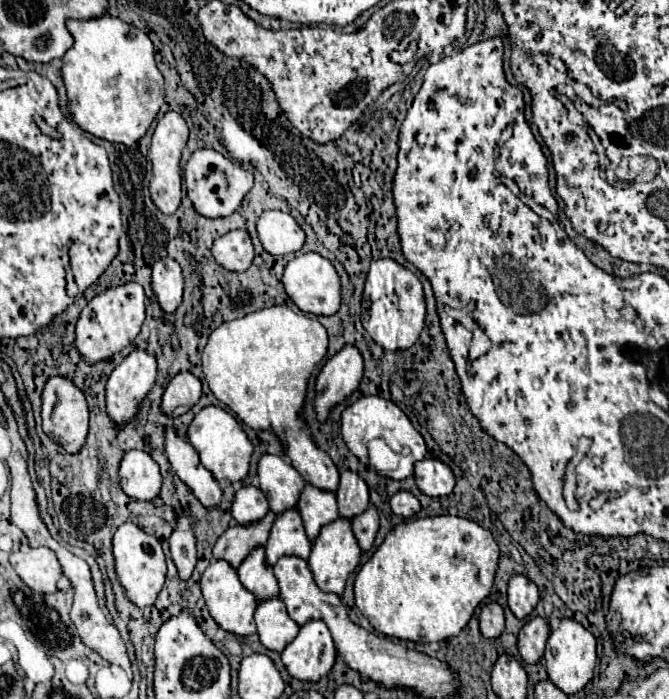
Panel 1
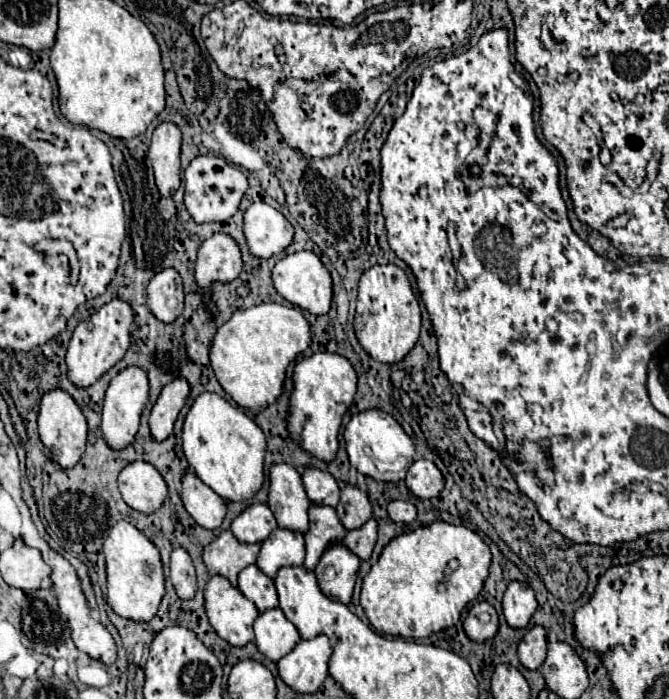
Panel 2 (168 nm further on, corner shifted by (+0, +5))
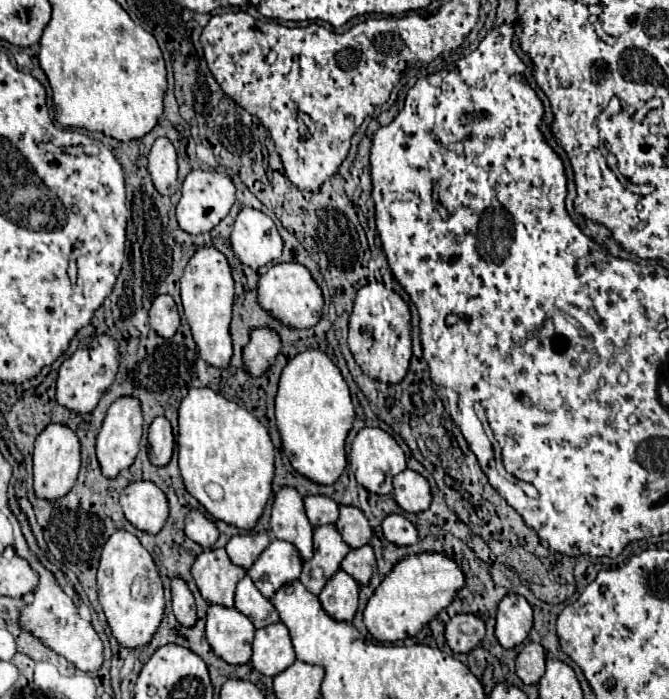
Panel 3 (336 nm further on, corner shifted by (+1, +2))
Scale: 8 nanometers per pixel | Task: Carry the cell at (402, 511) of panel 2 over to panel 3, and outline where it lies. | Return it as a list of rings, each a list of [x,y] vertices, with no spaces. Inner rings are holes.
[[[388,514],[382,522],[382,530],[384,530],[386,540],[400,544],[400,546],[410,546],[418,540],[418,532],[414,524],[402,514]]]

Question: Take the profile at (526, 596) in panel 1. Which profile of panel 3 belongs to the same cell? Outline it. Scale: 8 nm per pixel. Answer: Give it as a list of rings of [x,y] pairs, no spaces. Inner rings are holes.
[[[506,594],[498,606],[496,638],[504,648],[522,644],[532,630],[532,606],[520,594]]]

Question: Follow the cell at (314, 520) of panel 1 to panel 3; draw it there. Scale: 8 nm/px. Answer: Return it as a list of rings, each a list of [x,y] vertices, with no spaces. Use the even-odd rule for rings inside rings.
[[[322,524],[314,528],[314,556],[304,562],[300,582],[312,592],[320,594],[322,586],[328,582],[330,574],[340,568],[342,558],[348,554],[350,546],[342,540],[334,524]]]

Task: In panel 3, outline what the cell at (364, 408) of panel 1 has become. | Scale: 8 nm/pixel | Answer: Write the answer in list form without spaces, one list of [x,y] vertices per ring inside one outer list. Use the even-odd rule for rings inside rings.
[[[362,428],[352,440],[350,470],[354,472],[358,484],[362,484],[368,492],[390,494],[394,478],[388,478],[388,476],[396,476],[398,472],[406,470],[406,456],[404,456],[402,448],[398,446],[398,442],[382,428]],[[380,470],[386,470],[388,474],[382,474]]]

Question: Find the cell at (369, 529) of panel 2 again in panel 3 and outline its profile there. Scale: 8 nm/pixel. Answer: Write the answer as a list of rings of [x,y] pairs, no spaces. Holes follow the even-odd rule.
[[[364,544],[360,548],[352,548],[346,558],[342,560],[342,568],[358,582],[358,584],[368,584],[372,578],[372,566],[376,564],[374,560],[374,550],[370,544]]]

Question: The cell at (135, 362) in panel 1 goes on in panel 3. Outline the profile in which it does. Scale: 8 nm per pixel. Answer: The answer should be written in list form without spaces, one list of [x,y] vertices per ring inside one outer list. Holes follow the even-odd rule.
[[[120,396],[118,400],[114,400],[106,412],[106,418],[102,422],[102,428],[98,432],[98,440],[96,440],[96,456],[98,462],[102,466],[102,474],[106,478],[114,478],[116,474],[120,474],[122,470],[126,470],[140,448],[140,438],[142,438],[142,406],[140,400],[136,396]]]

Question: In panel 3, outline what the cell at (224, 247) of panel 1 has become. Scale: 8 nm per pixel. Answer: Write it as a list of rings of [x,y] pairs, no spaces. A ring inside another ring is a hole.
[[[216,248],[198,250],[190,262],[186,264],[184,276],[180,280],[182,286],[182,306],[188,318],[194,342],[198,344],[200,356],[212,366],[228,366],[232,356],[230,342],[230,316],[232,316],[232,300],[234,300],[234,280],[228,266],[226,256]]]

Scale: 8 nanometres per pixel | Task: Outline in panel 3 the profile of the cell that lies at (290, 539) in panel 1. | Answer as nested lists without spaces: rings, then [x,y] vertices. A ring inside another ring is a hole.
[[[276,538],[252,564],[248,576],[254,580],[256,588],[266,598],[272,598],[280,586],[296,580],[300,572],[302,572],[302,558],[296,546]]]

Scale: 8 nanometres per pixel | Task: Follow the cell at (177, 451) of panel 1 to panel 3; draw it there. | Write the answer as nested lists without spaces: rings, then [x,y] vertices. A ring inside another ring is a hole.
[[[198,508],[186,516],[186,536],[204,548],[212,548],[220,532],[216,528],[216,522],[210,518],[210,514],[204,508]]]

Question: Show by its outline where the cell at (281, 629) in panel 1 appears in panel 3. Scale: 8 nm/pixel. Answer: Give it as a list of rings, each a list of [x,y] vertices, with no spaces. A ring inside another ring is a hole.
[[[282,622],[256,630],[252,648],[252,666],[266,676],[276,676],[296,660],[290,632]]]

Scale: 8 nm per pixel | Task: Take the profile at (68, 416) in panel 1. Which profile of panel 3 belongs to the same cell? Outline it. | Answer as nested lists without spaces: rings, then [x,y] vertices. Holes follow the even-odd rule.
[[[50,422],[36,438],[34,444],[34,490],[40,498],[60,498],[74,486],[80,468],[80,442],[72,428],[66,424]]]

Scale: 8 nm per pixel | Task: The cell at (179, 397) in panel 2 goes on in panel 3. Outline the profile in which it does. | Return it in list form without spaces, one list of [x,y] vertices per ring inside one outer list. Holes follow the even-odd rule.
[[[166,416],[154,418],[148,430],[148,450],[150,450],[150,462],[156,466],[164,466],[172,458],[174,450],[174,436],[172,436],[172,426]]]

